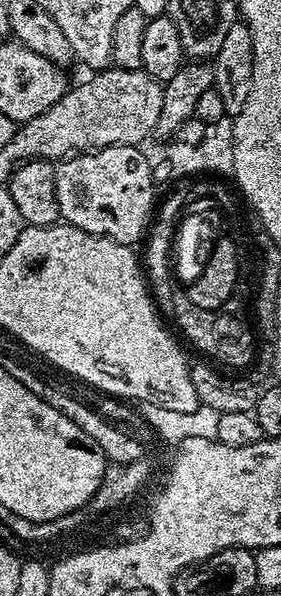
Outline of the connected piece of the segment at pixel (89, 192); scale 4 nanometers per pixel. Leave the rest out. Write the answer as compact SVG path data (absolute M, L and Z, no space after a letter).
M140 146L103 147L88 153L77 153L58 162L55 167L55 197L59 201L61 219L68 226L78 227L88 235L100 235L117 243L137 245L146 234L155 211L153 169L141 150Z

